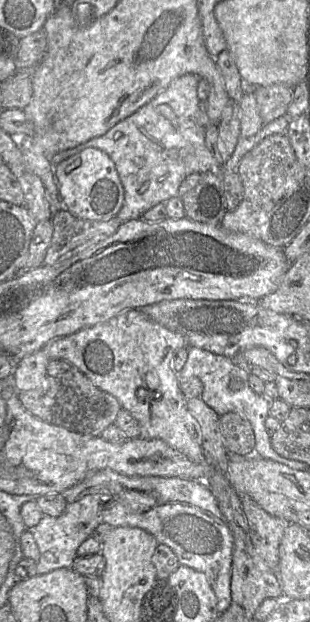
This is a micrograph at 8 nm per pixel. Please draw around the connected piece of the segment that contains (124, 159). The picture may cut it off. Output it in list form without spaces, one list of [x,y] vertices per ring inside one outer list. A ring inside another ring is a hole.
[[[184,74],[173,80],[169,86],[135,113],[123,119],[104,135],[92,138],[76,147],[60,151],[49,158],[54,167],[68,157],[86,148],[104,151],[114,162],[124,189],[123,205],[117,214],[120,223],[141,218],[142,214],[160,202],[177,197],[181,182],[192,173],[206,173],[215,170],[216,162],[205,145],[206,112],[201,115],[198,104],[197,86],[200,78],[195,74]]]

